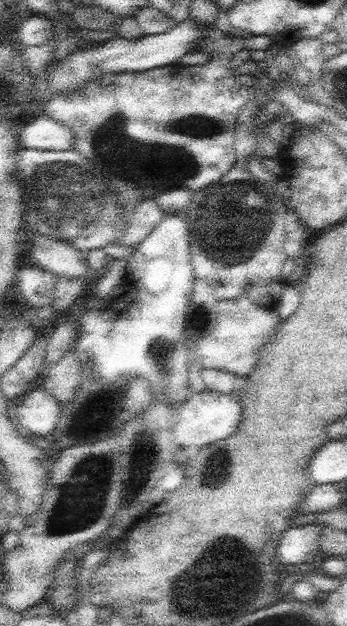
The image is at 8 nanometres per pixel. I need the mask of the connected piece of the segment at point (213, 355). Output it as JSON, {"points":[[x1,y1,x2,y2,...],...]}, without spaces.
{"points":[[242,294,234,300,219,301,217,312,216,327,189,348,190,362,197,358,202,364,201,370,225,370,234,373,241,382,256,370,260,353,270,341,270,337,274,337,276,329,280,329,282,318,276,307,268,308,254,304,247,294]]}

